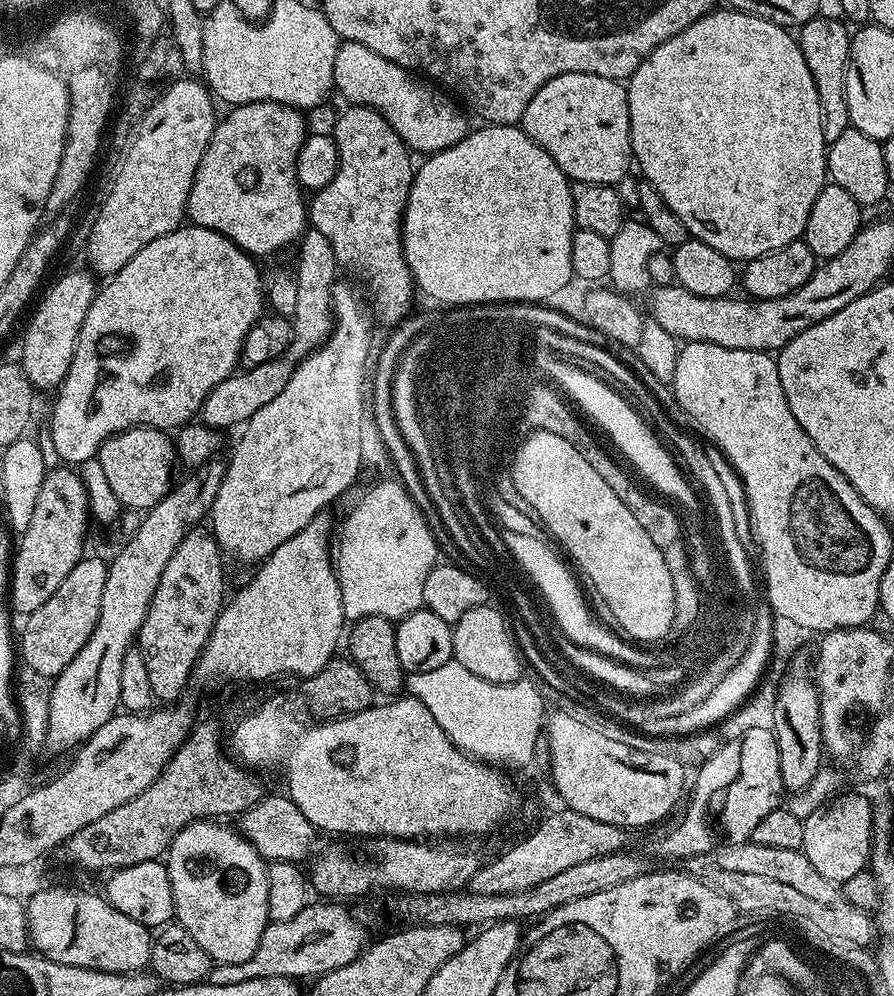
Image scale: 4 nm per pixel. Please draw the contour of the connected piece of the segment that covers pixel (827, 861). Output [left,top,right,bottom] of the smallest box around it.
[801,792,874,885]

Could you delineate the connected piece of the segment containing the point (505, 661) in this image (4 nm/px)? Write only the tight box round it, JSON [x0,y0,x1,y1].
[452,603,522,684]

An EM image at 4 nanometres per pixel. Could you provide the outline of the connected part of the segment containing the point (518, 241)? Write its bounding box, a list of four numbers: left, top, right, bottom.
[402,124,576,306]

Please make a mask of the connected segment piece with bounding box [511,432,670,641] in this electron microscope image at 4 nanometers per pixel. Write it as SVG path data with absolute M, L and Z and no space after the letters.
M536 432L534 438L526 438L526 442L515 449L511 460L512 484L517 494L536 511L537 518L553 534L559 547L563 551L575 553L578 562L592 572L598 594L605 598L620 623L633 632L636 641L653 640L660 636L670 619L670 606L663 596L666 590L664 560L660 560L660 552L652 548L652 542L647 541L644 532L639 532L636 520L608 492L608 487L596 475L594 468L585 464L574 446L569 446L558 434L545 432Z

